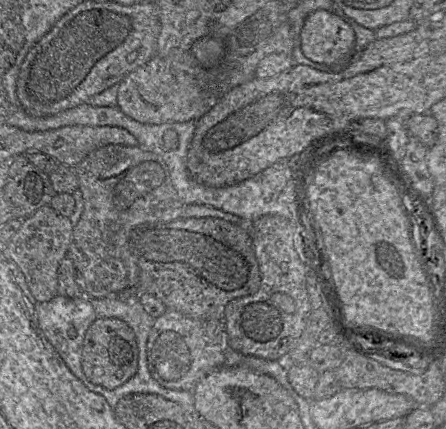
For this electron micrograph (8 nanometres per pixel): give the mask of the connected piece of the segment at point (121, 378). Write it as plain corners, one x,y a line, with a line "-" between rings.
96,318
85,333
81,365
88,380
105,389
112,390
127,382
138,369
138,347
133,330
117,318

